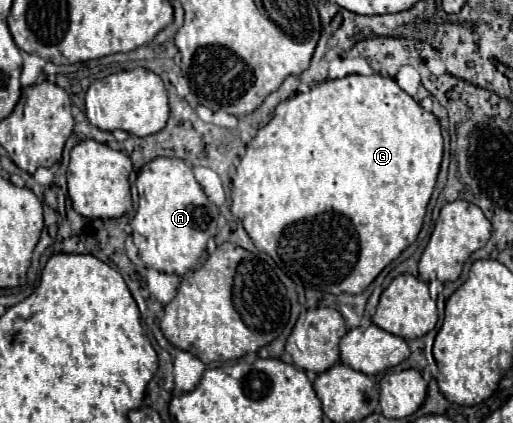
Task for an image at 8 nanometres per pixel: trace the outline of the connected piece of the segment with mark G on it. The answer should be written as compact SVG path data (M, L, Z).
M374 73L370 77L348 75L342 79L328 79L312 87L308 93L298 93L282 101L276 107L270 123L264 125L258 131L258 135L246 145L246 153L240 159L236 177L232 179L232 207L230 209L242 221L252 243L260 251L268 253L276 261L276 265L280 265L280 269L296 285L302 285L304 289L334 293L334 295L338 293L356 295L356 293L362 293L390 261L394 261L408 245L416 241L424 223L430 195L436 185L440 163L442 163L442 135L440 135L438 119L430 111L426 111L418 101L414 101L406 91L402 91L392 77Z

